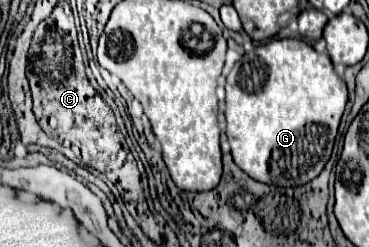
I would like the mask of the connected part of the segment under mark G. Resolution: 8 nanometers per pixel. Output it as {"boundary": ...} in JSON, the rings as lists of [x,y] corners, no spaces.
{"boundary":[[[273,39],[245,53],[227,75],[227,139],[231,143],[233,161],[253,179],[297,187],[313,181],[327,165],[337,137],[339,121],[347,103],[347,85],[335,73],[327,53],[317,53],[301,39]]]}

